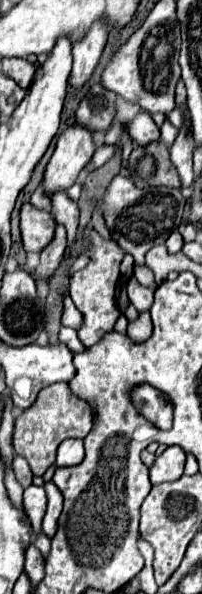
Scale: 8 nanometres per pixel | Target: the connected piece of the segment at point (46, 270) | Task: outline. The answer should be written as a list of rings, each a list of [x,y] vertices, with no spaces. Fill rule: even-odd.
[[[57,225],[55,229],[55,237],[53,241],[41,251],[41,259],[39,259],[39,265],[35,269],[35,275],[39,279],[47,279],[61,263],[63,259],[63,251],[67,247],[67,235],[65,235],[65,227],[63,225]]]

